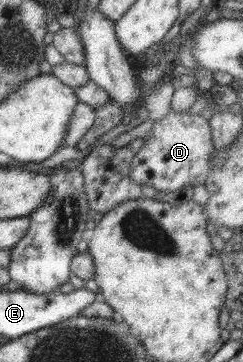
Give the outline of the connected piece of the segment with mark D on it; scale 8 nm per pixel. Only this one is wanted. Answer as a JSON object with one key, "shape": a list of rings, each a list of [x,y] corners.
{"shape":[[[172,108],[165,118],[156,120],[147,141],[134,156],[130,177],[158,191],[173,192],[193,183],[203,184],[209,176],[209,159],[214,149],[212,134],[214,126],[200,115],[190,115],[189,110],[175,112]]]}

